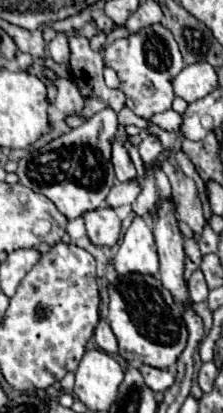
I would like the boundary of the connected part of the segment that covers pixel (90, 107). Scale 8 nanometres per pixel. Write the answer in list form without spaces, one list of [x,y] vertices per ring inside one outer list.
[[[81,34],[69,36],[69,48],[71,48],[71,58],[69,58],[71,80],[77,84],[77,88],[79,88],[79,92],[81,92],[85,104],[83,104],[83,110],[81,110],[81,112],[75,112],[75,114],[71,114],[71,116],[65,118],[67,126],[69,126],[69,128],[77,128],[79,124],[83,124],[85,120],[89,120],[93,114],[101,112],[103,108],[111,108],[111,110],[115,110],[115,112],[121,112],[123,106],[125,106],[125,96],[123,96],[123,92],[121,92],[119,88],[113,90],[113,88],[109,88],[109,86],[105,84],[105,80],[103,80],[103,60],[101,60],[103,56],[101,56],[101,52],[91,50],[89,38],[85,38],[85,36],[81,36]]]

